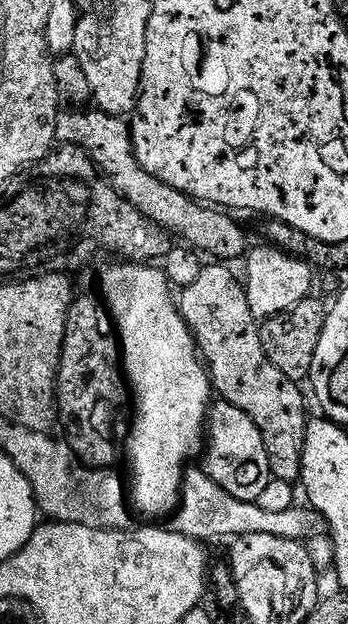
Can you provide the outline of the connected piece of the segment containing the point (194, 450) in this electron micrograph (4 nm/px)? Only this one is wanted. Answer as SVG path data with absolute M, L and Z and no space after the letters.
M117 262L113 264L101 276L101 288L105 291L104 303L111 313L111 320L117 323L116 335L119 337L119 356L123 361L123 376L131 389L131 396L137 399L137 413L133 416L133 429L129 432L129 441L123 444L123 448L129 451L129 480L127 476L127 499L134 513L142 512L145 516L166 516L172 517L176 513L181 502L181 490L185 469L190 462L202 455L203 441L206 439L207 417L211 407L211 373L203 363L202 353L193 335L193 329L189 327L186 319L181 314L180 307L175 303L175 292L169 283L168 276L160 267L149 262Z

